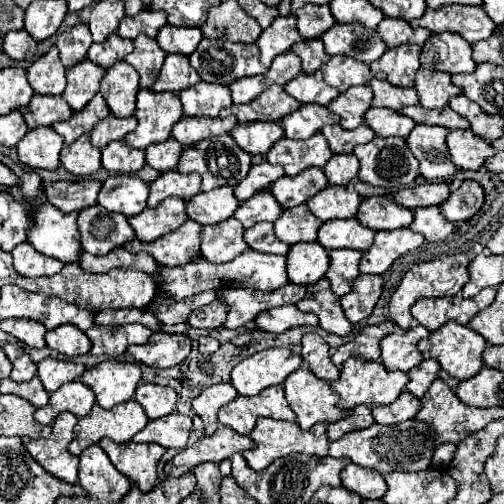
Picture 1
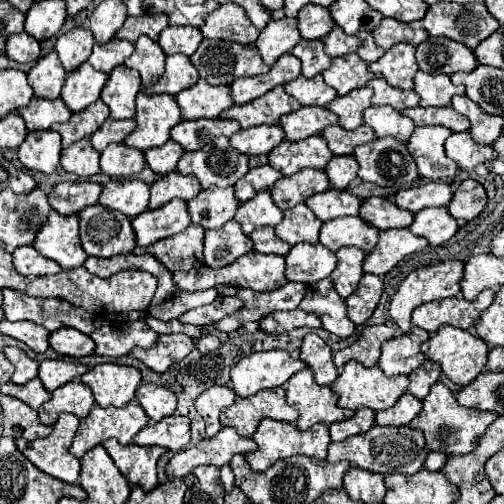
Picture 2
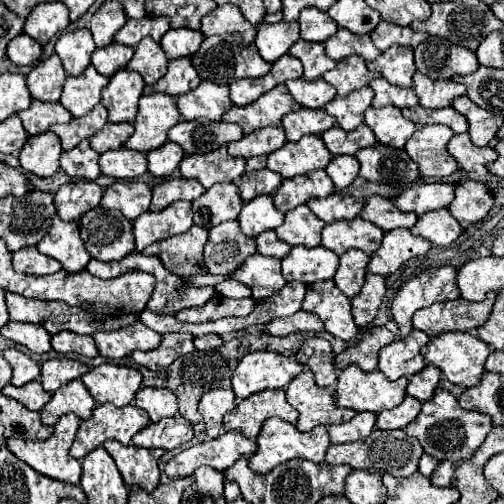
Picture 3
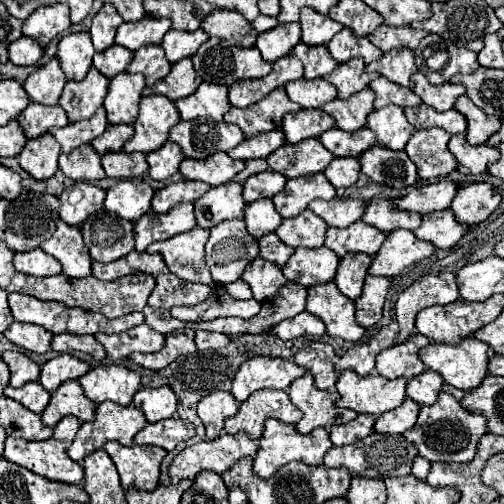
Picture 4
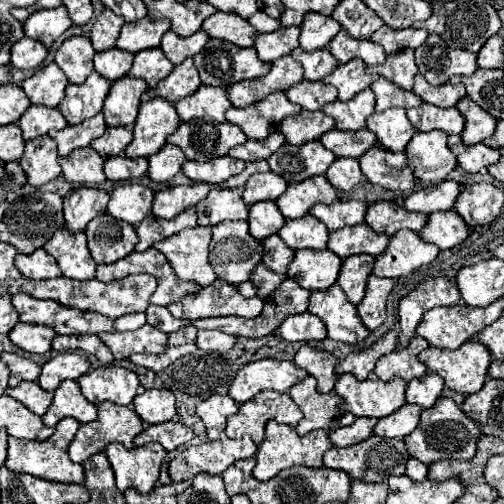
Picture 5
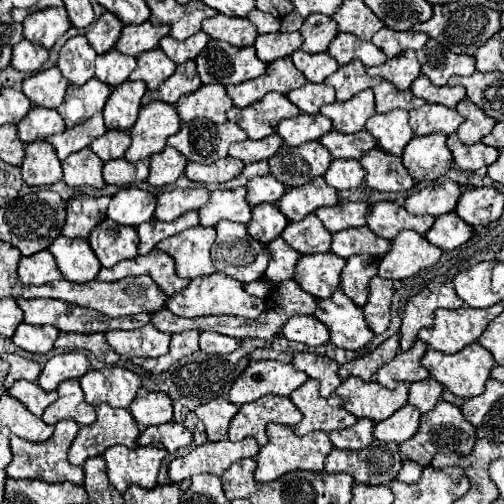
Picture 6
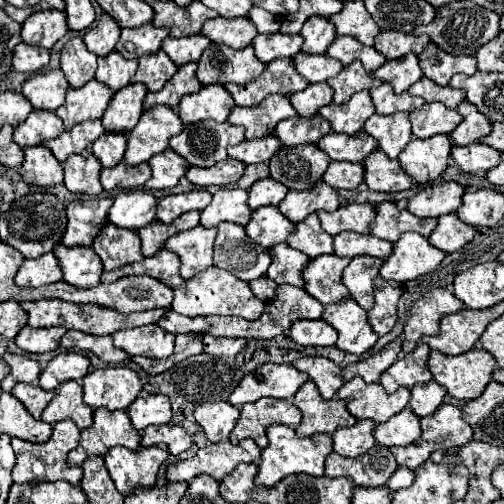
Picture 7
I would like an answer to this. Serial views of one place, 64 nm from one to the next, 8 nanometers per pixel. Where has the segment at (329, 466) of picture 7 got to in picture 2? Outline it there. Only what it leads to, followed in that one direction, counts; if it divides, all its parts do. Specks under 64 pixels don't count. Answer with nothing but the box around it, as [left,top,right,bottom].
[328,424,428,474]

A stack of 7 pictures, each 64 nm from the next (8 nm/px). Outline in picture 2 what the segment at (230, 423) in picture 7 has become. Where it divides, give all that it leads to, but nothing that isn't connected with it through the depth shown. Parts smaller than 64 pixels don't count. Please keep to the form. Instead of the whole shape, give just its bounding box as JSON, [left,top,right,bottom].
[194,386,236,438]

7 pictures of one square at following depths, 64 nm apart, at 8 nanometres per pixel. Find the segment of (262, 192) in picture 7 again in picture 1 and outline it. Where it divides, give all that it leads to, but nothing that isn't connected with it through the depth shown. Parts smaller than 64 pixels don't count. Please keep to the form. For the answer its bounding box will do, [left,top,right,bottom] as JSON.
[234,162,284,202]

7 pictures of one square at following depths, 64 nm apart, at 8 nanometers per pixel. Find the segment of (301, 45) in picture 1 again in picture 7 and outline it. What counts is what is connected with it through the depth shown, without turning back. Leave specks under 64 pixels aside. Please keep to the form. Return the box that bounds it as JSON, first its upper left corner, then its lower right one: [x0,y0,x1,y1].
[294,52,342,82]

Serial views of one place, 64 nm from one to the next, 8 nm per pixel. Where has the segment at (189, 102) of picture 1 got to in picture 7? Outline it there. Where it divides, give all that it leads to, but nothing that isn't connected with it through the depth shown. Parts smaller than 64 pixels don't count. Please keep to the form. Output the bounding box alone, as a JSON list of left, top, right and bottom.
[178,84,234,124]

